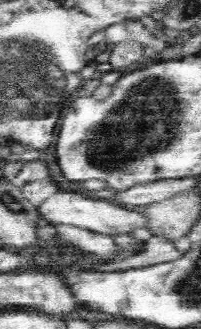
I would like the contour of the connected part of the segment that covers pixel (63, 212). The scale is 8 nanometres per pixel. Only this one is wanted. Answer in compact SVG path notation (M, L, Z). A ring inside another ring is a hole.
M60 190L56 194L52 194L50 198L36 204L34 206L36 212L44 220L56 225L68 225L71 227L85 228L86 230L116 236L117 234L130 233L136 228L142 228L140 210L123 209L122 207L110 204L110 202L96 202L96 200L88 200L82 198L78 194L74 194L72 190Z

